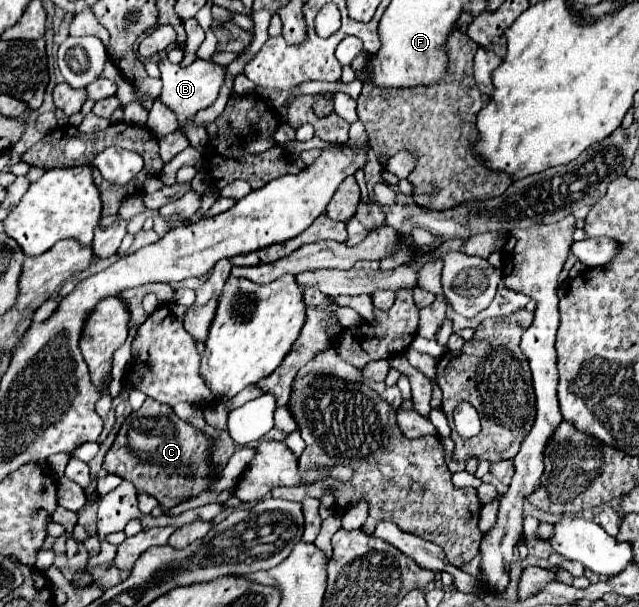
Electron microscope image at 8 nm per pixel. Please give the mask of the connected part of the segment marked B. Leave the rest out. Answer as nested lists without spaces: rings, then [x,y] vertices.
[[[162,59],[158,65],[160,65],[160,73],[162,73],[160,79],[164,81],[164,87],[162,87],[162,93],[160,93],[162,103],[168,105],[176,113],[178,123],[184,129],[190,145],[203,154],[208,142],[208,135],[204,127],[195,127],[193,125],[192,118],[196,111],[210,107],[218,99],[218,93],[224,87],[224,81],[226,81],[226,69],[228,67],[212,63],[212,61],[204,61],[204,59],[196,59],[186,69],[182,69],[180,65],[172,65],[168,59]]]

